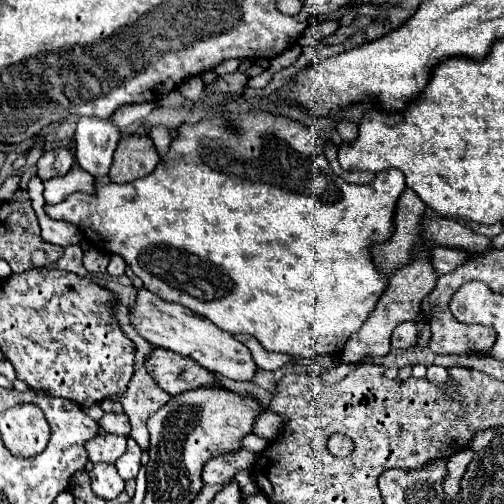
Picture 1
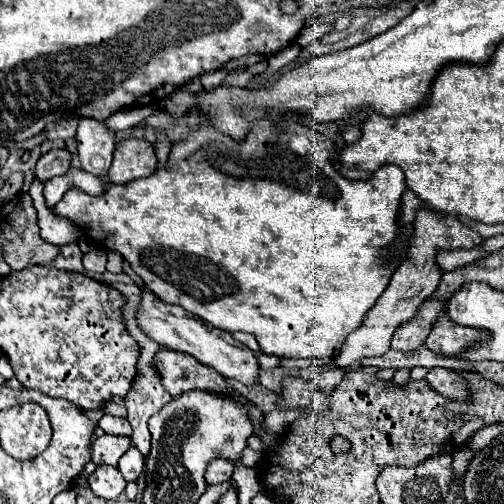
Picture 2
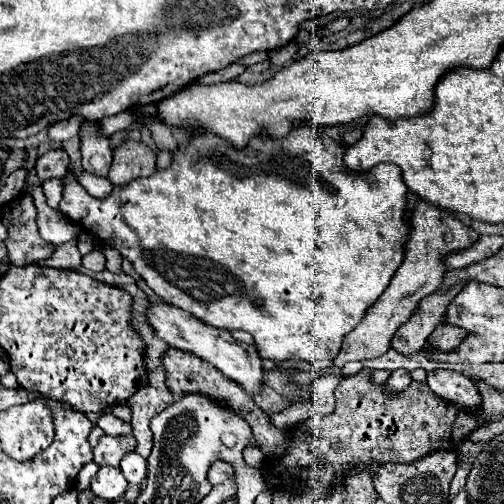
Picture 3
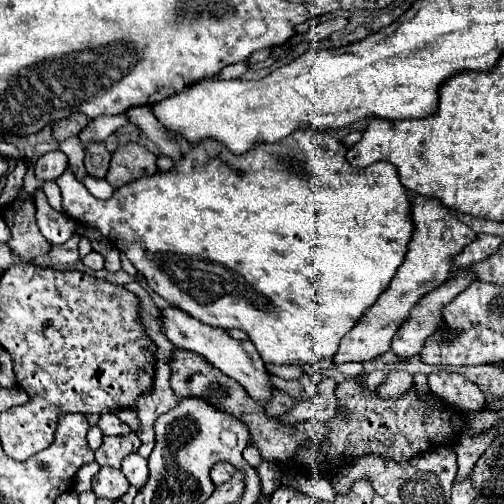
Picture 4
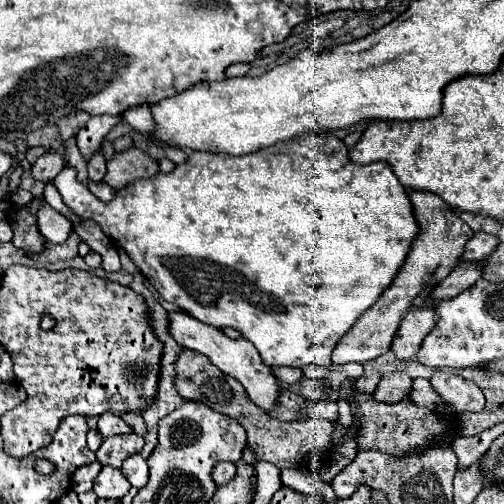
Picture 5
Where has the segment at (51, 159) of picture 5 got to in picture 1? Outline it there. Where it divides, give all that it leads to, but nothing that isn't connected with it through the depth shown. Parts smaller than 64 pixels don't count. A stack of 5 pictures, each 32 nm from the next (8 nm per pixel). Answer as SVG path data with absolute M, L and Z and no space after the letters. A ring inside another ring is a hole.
M54 148L46 154L36 164L36 176L42 180L50 180L54 176L64 176L74 162L74 154L68 148Z

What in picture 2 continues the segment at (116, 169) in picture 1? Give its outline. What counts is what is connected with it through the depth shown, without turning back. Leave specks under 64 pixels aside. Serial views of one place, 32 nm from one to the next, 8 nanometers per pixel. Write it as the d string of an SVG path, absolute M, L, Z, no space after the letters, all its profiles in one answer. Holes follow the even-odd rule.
M128 138L116 146L108 178L112 184L128 184L136 178L150 176L154 170L156 170L154 148L144 140Z

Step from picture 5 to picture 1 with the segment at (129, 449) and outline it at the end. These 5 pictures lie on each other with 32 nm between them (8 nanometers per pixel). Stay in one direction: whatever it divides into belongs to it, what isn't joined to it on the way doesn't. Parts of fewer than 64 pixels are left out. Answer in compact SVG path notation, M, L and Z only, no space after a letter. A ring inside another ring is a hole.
M98 434L86 444L86 452L94 464L106 462L116 464L116 460L126 452L126 436L114 436L114 434Z

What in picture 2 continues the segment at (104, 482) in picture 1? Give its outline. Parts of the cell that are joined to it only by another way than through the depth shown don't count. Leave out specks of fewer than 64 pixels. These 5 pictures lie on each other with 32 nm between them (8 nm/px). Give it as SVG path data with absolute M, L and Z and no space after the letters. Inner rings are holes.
M98 466L96 472L90 476L88 480L88 486L90 490L100 496L100 498L106 498L106 500L116 500L124 488L126 488L126 480L122 478L120 470L114 468L114 466Z

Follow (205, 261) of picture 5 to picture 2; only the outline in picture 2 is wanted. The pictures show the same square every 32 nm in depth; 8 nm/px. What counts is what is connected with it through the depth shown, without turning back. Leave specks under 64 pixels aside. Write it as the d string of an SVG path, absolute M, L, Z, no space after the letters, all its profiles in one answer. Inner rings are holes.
M296 122L288 124L288 132L268 132L268 128L256 128L256 132L248 134L248 140L244 140L244 144L232 144L232 140L216 132L212 124L198 124L196 128L190 128L186 142L178 142L172 146L168 167L157 168L150 176L132 180L122 186L110 184L106 194L96 198L79 189L70 189L60 200L60 204L54 208L54 212L80 226L82 232L98 248L120 252L124 260L130 262L132 270L144 280L144 284L160 300L168 304L178 304L220 330L228 330L228 332L242 330L254 334L262 354L278 356L278 358L308 359L317 367L333 367L332 359L336 356L336 352L340 352L344 338L362 324L366 312L376 304L386 284L390 282L390 276L400 266L400 256L392 256L392 254L396 254L394 240L398 238L400 232L398 214L400 214L402 194L406 190L404 174L398 166L386 164L376 172L372 172L368 180L348 180L334 168L332 162L334 154L340 154L340 148L330 138L326 138L312 126L304 126Z

